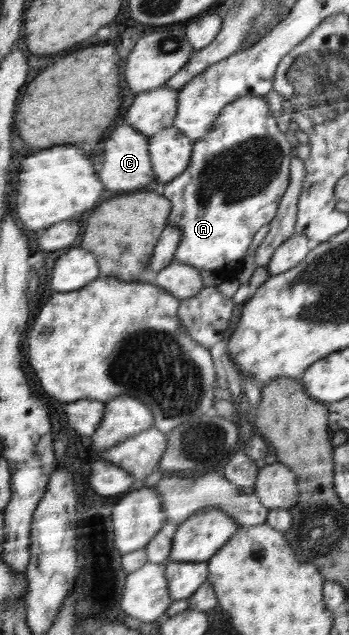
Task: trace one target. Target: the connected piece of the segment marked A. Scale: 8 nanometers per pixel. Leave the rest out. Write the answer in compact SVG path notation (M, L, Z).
M251 94L251 97L243 96L243 101L234 102L235 105L231 104L231 109L227 109L227 113L219 117L219 121L215 120L215 131L210 132L211 137L205 136L195 141L190 167L160 189L163 196L170 198L173 203L167 227L179 226L183 230L181 243L175 251L175 259L195 266L200 271L213 271L219 267L231 267L235 263L241 263L249 249L249 241L253 239L251 235L255 235L263 225L271 223L275 213L278 213L277 205L281 205L279 199L281 195L285 195L289 185L291 143L287 141L285 133L277 129L277 121L271 115L267 98Z

